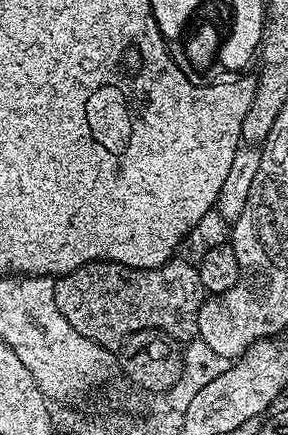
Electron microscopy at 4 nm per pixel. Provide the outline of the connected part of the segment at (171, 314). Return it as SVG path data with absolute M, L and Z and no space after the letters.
M174 259L154 269L136 269L114 261L89 261L83 267L56 278L53 287L55 307L63 311L63 319L67 319L67 323L71 323L79 335L91 339L97 345L117 347L133 333L145 330L164 334L177 343L188 343L197 337L199 311L207 300L207 294L197 274L196 264L185 261Z

